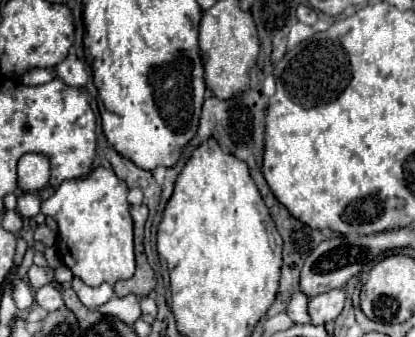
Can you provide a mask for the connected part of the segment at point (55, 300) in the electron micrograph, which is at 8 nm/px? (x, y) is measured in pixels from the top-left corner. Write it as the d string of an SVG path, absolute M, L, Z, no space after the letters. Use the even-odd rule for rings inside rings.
M42 286L40 290L34 292L34 298L36 298L36 304L42 306L44 310L48 310L48 312L54 312L54 310L62 308L62 304L64 304L60 292L52 286Z

